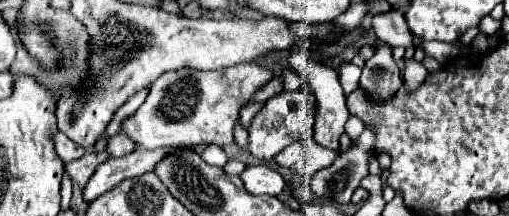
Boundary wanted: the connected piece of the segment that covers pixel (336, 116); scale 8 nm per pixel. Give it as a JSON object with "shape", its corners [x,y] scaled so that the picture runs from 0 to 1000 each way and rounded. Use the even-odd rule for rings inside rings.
{"shape":[[[564,231],[564,287],[583,343],[591,343],[599,361],[603,398],[619,426],[619,454],[623,454],[619,648],[623,648],[623,667],[650,685],[650,694],[666,694],[666,639],[678,611],[678,565],[686,556],[686,509],[678,500],[678,435],[674,435],[674,407],[666,389],[662,333],[654,315],[646,315],[642,296],[619,278],[615,259],[591,250],[583,231]]]}

